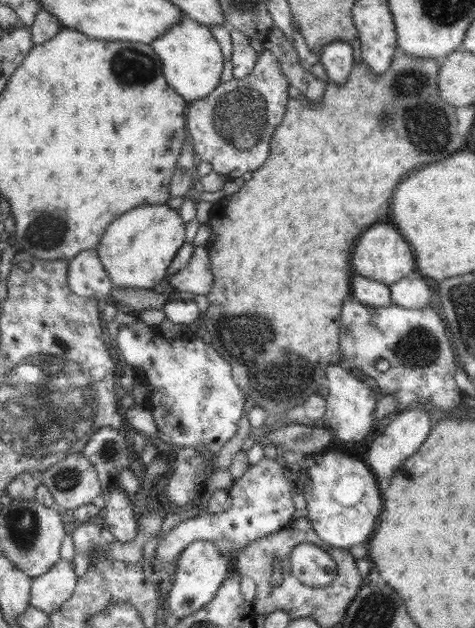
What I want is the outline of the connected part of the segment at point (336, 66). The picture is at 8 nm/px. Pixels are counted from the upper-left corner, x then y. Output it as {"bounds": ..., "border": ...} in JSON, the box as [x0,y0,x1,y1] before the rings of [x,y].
{"bounds":[320,40,355,85],"border":[[[335,40],[329,42],[320,55],[320,63],[327,70],[327,81],[343,85],[355,65],[353,48],[349,42]]]}

